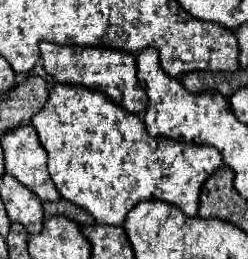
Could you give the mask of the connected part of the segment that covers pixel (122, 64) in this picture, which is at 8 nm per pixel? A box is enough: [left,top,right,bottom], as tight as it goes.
[40,43,146,115]

